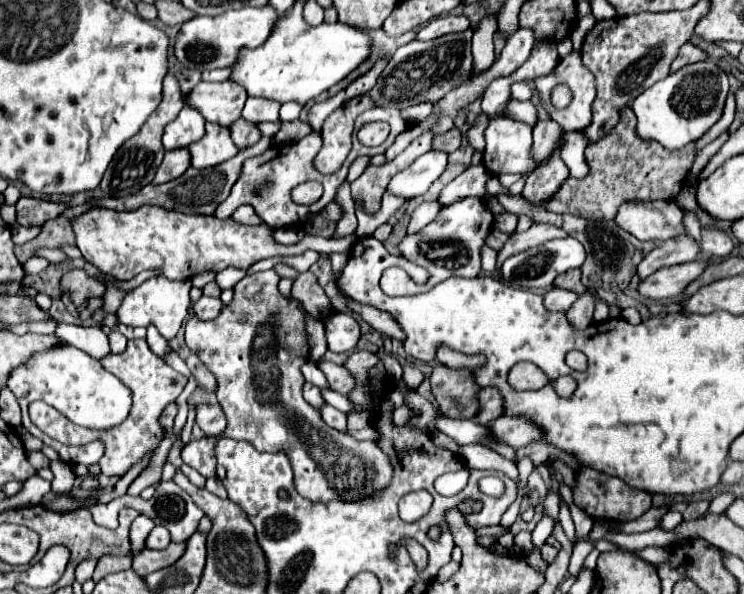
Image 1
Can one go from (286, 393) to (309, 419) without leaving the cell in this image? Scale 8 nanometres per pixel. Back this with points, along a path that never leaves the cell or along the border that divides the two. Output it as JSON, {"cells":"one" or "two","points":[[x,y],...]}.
{"cells":"one","points":[[292,403],[310,417]]}

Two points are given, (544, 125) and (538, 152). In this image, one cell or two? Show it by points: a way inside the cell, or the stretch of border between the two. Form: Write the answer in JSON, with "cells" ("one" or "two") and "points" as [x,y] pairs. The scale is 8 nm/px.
{"cells":"one","points":[[537,147]]}

